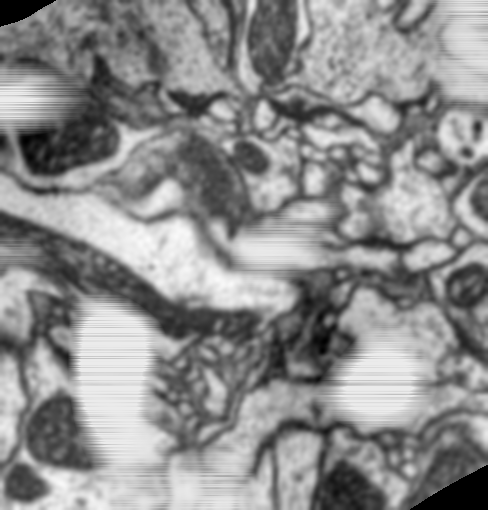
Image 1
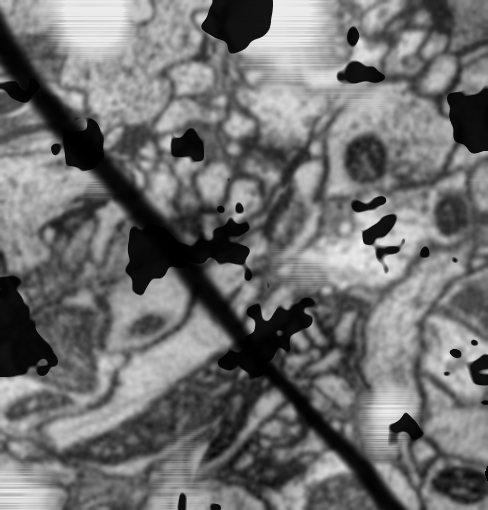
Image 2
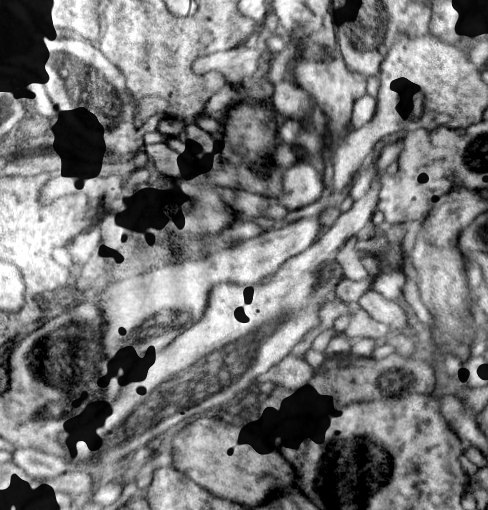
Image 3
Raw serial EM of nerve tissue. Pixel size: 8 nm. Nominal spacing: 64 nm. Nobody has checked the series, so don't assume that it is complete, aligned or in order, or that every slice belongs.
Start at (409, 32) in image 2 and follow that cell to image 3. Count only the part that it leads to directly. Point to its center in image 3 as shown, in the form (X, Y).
(445, 14)

